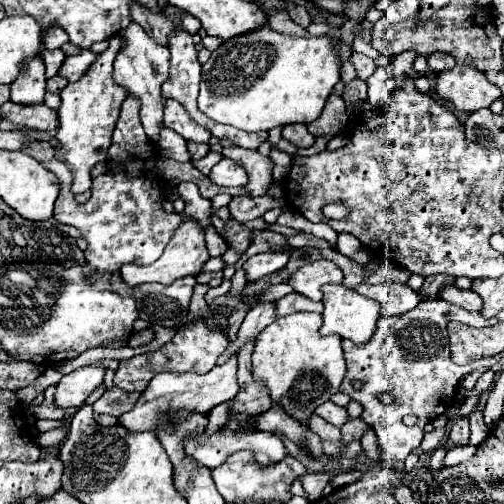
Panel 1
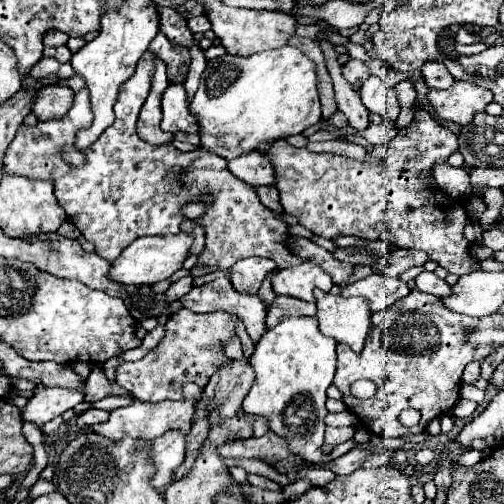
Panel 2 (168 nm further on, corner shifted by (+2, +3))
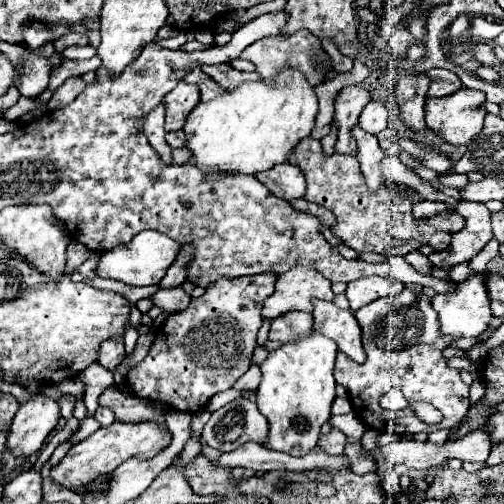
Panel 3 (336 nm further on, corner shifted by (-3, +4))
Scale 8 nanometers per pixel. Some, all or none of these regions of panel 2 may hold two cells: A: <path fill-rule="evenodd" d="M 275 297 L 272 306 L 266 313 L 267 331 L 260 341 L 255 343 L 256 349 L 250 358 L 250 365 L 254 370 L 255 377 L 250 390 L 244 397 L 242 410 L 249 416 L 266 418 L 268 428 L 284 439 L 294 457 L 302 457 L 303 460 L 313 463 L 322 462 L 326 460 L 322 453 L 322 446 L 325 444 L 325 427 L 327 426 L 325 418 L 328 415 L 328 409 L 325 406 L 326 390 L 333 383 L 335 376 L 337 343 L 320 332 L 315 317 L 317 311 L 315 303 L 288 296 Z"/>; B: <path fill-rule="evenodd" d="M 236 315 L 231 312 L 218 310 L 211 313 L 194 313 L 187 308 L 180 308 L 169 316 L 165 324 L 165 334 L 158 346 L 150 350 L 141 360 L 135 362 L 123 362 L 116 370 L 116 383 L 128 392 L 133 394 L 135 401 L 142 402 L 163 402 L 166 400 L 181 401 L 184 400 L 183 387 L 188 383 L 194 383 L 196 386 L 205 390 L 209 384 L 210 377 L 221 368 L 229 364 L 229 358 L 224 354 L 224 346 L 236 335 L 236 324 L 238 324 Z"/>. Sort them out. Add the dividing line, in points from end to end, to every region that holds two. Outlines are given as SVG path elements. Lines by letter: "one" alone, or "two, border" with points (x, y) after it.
A: two, border (314, 317), (306, 315), (285, 317), (267, 329)
B: one

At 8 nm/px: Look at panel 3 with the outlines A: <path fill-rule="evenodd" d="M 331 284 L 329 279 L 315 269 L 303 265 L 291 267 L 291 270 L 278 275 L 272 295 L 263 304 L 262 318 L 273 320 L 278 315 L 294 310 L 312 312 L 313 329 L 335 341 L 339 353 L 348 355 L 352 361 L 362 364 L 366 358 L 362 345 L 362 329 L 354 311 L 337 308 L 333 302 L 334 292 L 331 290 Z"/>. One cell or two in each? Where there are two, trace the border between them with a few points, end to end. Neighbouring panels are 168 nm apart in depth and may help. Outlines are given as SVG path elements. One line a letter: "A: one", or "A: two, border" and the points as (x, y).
A: two, border (332, 300), (316, 298), (312, 302), (312, 311)

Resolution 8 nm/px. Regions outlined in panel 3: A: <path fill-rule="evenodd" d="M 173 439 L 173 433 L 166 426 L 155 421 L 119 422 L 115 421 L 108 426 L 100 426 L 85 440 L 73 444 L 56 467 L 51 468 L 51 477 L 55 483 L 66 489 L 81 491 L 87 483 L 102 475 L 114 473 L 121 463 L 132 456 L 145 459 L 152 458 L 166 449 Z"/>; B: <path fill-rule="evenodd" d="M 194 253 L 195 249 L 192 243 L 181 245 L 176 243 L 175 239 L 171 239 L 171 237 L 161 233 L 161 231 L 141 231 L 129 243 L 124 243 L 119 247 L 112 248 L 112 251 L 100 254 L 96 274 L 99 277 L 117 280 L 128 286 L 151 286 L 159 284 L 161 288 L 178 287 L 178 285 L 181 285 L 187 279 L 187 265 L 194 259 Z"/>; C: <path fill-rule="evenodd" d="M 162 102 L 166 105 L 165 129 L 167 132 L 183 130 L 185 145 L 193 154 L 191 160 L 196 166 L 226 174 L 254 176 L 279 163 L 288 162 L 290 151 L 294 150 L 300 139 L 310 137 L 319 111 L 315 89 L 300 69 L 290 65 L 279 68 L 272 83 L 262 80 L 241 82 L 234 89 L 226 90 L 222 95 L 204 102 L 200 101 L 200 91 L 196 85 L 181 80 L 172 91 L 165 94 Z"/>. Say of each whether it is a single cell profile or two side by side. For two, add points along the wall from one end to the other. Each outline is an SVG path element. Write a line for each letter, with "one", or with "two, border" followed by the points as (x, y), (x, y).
A: one
B: two, border (182, 245), (171, 264), (158, 283)
C: two, border (200, 101), (187, 115), (182, 129)

